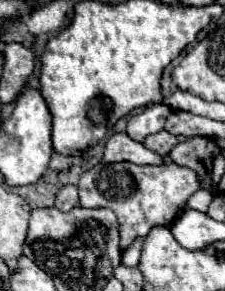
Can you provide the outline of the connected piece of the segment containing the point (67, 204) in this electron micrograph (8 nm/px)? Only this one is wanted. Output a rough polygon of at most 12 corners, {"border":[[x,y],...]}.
{"border":[[62,186],[54,208],[68,212],[78,206],[78,188]]}

